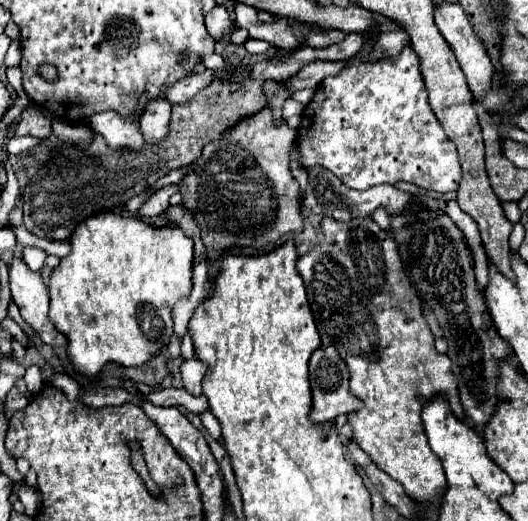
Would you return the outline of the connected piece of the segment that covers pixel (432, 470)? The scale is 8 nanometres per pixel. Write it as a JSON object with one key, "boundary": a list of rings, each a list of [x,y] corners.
{"boundary":[[[372,216],[358,220],[354,218],[352,222],[322,218],[320,226],[324,232],[324,240],[308,254],[298,258],[298,272],[306,284],[306,294],[316,320],[316,328],[322,338],[322,346],[334,346],[340,358],[344,358],[344,364],[350,372],[350,392],[364,404],[360,410],[348,414],[352,438],[384,472],[388,472],[396,482],[404,486],[410,498],[418,502],[438,500],[444,494],[446,478],[440,460],[428,448],[428,440],[420,420],[422,404],[418,402],[418,396],[444,394],[444,398],[448,398],[448,402],[454,406],[454,414],[466,422],[450,360],[448,356],[438,354],[434,348],[434,336],[424,318],[422,302],[408,282],[390,234],[382,230],[372,220]]]}

